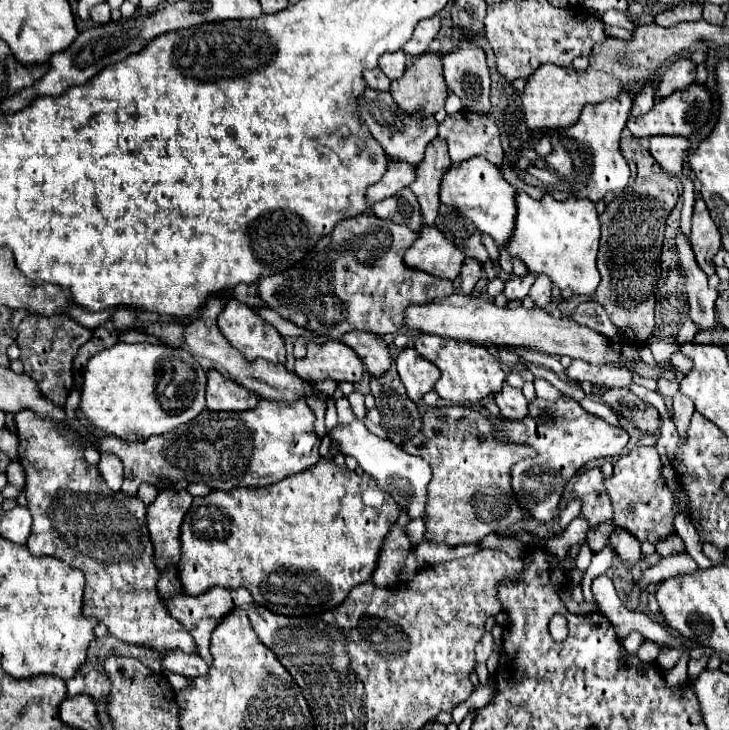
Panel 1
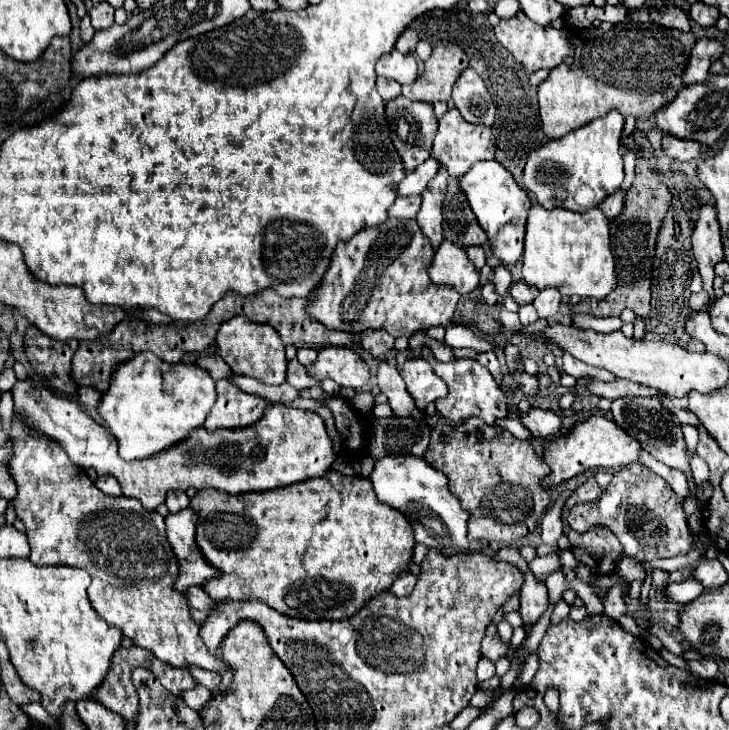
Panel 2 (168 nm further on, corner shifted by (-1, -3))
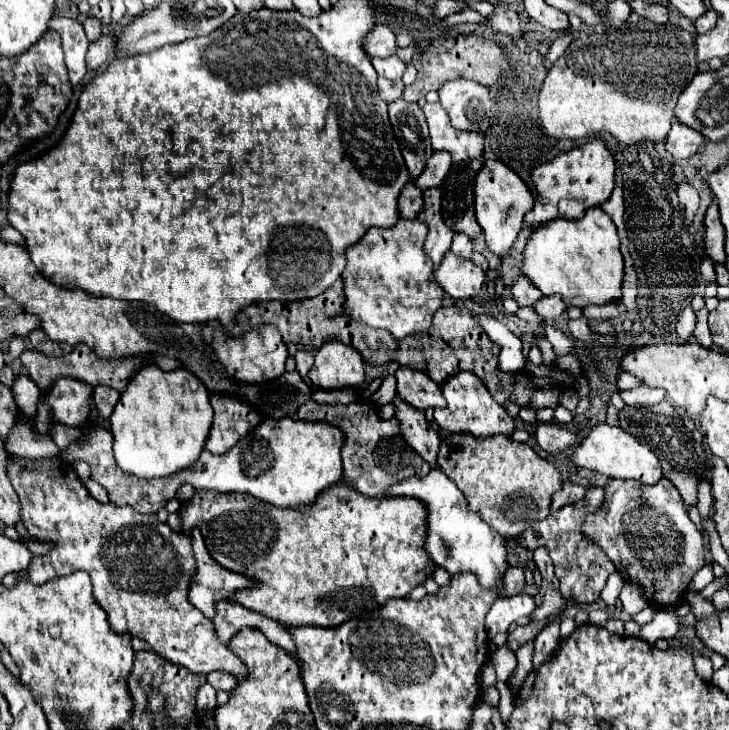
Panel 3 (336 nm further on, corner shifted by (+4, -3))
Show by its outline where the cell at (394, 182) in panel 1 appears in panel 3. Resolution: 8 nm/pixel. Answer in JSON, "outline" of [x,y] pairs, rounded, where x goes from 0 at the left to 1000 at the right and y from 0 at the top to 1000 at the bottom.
{"outline":[[[595,208],[593,216],[587,219],[582,236],[568,247],[568,255],[576,258],[576,260],[604,255],[609,241],[615,238],[617,227],[620,227],[620,216],[617,216],[615,208]]]}

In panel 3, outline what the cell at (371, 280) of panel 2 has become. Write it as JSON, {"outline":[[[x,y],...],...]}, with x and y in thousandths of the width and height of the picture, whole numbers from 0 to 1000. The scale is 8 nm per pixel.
{"outline":[[[549,299],[535,312],[505,312],[499,326],[472,345],[472,430],[480,438],[529,449],[543,466],[590,449],[595,427],[606,419],[609,395],[595,384],[593,356],[579,340],[584,321],[584,307]]]}

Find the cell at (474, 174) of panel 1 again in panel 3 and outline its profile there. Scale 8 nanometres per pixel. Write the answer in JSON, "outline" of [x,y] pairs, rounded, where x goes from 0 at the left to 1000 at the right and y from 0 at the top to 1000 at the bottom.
{"outline":[[[664,219],[664,227],[650,249],[650,285],[653,285],[653,301],[667,323],[667,334],[675,348],[680,348],[683,353],[697,351],[697,342],[702,340],[716,312],[719,293],[730,282],[733,282],[733,268],[727,258],[702,230],[697,230],[686,219]]]}

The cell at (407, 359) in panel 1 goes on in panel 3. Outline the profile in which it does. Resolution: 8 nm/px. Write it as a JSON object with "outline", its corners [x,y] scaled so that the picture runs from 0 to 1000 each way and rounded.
{"outline":[[[549,501],[543,507],[543,521],[546,521],[546,526],[543,526],[546,542],[554,551],[560,551],[562,556],[568,556],[573,562],[612,556],[604,526],[590,521],[590,515],[584,510],[573,510],[568,504]]]}

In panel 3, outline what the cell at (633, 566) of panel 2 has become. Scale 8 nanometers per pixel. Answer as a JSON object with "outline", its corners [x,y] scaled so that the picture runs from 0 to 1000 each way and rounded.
{"outline":[[[856,800],[853,811],[850,811],[850,822],[856,827],[856,838],[861,838],[864,844],[875,841],[878,836],[883,836],[892,827],[875,800]]]}

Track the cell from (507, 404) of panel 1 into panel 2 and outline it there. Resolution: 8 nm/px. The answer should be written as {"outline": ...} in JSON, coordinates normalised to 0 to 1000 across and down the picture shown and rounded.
{"outline":[[[728,559],[726,567],[715,570],[715,578],[728,589],[734,600],[761,600],[770,592],[767,570],[759,564],[748,564],[742,559]]]}

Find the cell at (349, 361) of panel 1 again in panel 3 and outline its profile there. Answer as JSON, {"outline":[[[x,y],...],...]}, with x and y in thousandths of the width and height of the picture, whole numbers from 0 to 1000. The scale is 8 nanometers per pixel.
{"outline":[[[447,468],[433,482],[422,518],[431,529],[447,534],[491,532],[502,521],[497,488],[469,468]]]}

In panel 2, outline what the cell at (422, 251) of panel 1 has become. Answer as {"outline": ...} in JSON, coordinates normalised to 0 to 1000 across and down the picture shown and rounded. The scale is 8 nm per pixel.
{"outline":[[[610,329],[597,345],[588,378],[597,389],[616,389],[635,405],[646,403],[657,392],[657,373],[643,359],[638,340],[616,329]]]}

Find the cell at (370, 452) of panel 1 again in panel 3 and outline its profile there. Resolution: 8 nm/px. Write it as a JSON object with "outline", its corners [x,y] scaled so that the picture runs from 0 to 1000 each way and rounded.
{"outline":[[[593,641],[582,655],[568,649],[549,660],[535,663],[529,668],[532,679],[562,679],[576,685],[584,693],[584,742],[582,753],[595,767],[595,773],[606,775],[617,786],[623,784],[650,784],[664,805],[680,803],[686,797],[689,784],[694,781],[694,742],[678,723],[672,723],[656,704],[639,696],[639,682],[626,668],[620,658],[601,641]]]}

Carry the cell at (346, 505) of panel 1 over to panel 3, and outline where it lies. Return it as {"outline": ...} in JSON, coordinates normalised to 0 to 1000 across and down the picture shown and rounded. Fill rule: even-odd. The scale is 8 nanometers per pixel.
{"outline":[[[458,663],[458,668],[450,668],[447,674],[442,674],[442,679],[436,679],[436,685],[431,685],[431,696],[381,696],[376,690],[365,690],[357,688],[346,679],[337,677],[299,677],[294,671],[269,671],[266,679],[250,690],[250,715],[274,715],[272,723],[280,734],[283,751],[288,756],[288,762],[307,775],[310,781],[318,784],[329,784],[340,792],[346,792],[354,803],[343,805],[343,808],[329,808],[324,811],[321,822],[326,827],[332,827],[335,833],[359,838],[362,844],[379,849],[381,855],[395,855],[395,858],[414,858],[414,855],[431,855],[431,858],[466,858],[469,852],[486,847],[486,822],[488,819],[510,819],[516,822],[516,833],[524,830],[529,822],[535,819],[554,819],[560,816],[560,811],[571,803],[579,800],[582,792],[587,792],[593,786],[593,775],[595,770],[587,764],[587,759],[582,756],[582,737],[584,737],[584,696],[576,690],[576,685],[571,682],[538,682],[538,679],[499,679],[497,674],[475,666],[475,663]],[[332,767],[351,767],[348,773],[343,773],[343,778],[332,770]]]}

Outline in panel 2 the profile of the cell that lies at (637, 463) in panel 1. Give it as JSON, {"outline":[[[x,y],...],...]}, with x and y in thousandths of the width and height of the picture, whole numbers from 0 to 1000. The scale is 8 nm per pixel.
{"outline":[[[866,636],[841,649],[841,658],[827,671],[822,685],[783,696],[778,715],[794,732],[811,721],[833,721],[849,737],[855,759],[871,767],[920,764],[942,759],[959,742],[959,734],[953,734],[942,718],[937,688],[940,685],[929,679],[907,652],[888,644],[885,638]]]}

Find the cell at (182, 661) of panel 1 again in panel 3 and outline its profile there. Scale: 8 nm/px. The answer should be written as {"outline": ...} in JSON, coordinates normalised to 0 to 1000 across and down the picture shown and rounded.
{"outline":[[[288,921],[283,929],[296,945],[307,945],[307,948],[316,948],[326,934],[321,926],[316,926],[310,921]]]}

